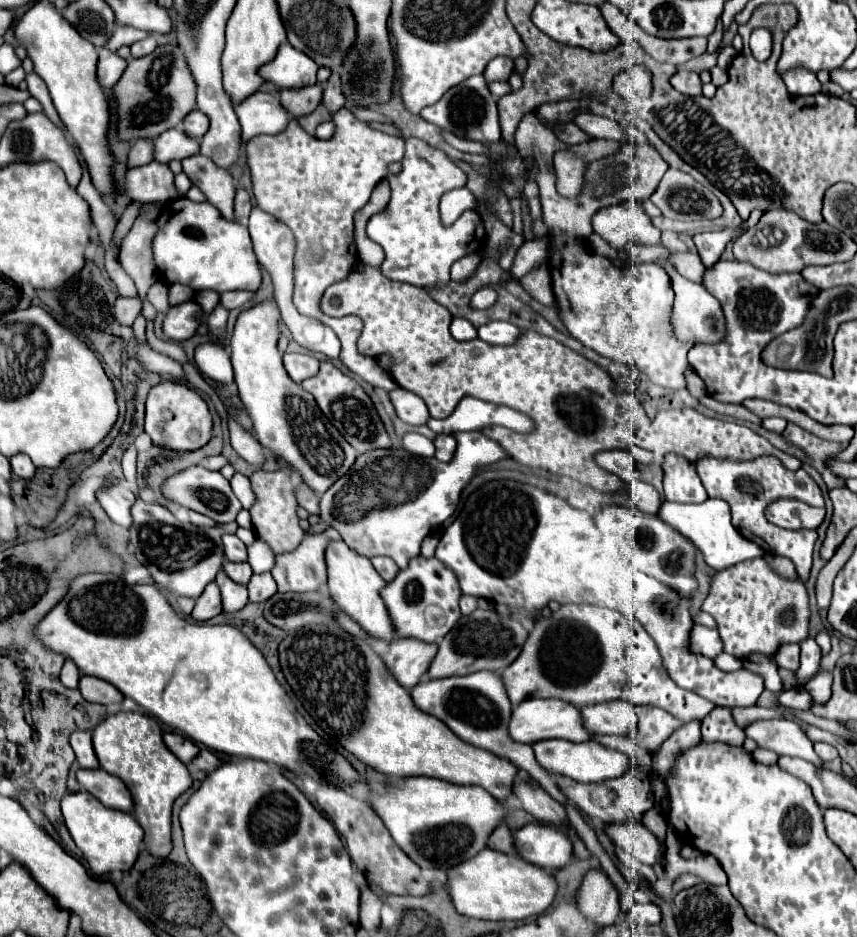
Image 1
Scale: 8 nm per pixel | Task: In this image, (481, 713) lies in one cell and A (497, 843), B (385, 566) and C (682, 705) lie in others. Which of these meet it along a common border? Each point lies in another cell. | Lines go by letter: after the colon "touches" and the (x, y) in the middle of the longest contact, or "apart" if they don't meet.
A: apart
B: apart
C: touches (505, 689)

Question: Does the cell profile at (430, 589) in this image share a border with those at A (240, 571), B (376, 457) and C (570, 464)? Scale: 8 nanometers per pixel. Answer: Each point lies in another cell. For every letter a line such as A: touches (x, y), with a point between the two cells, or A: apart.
A: apart
B: touches (408, 563)
C: apart

